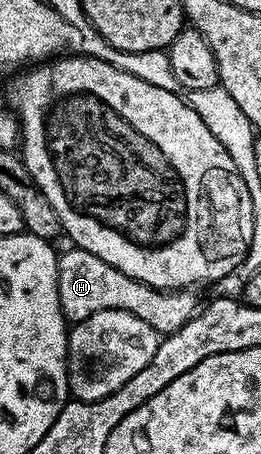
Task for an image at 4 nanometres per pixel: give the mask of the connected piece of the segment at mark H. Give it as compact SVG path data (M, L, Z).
M72 246L69 252L59 253L58 266L58 302L65 320L72 324L90 318L90 314L102 310L126 310L142 322L146 322L157 334L167 334L178 330L184 323L195 316L198 311L195 291L165 290L146 286L126 274L122 270L114 270L102 258L90 254L86 250Z

